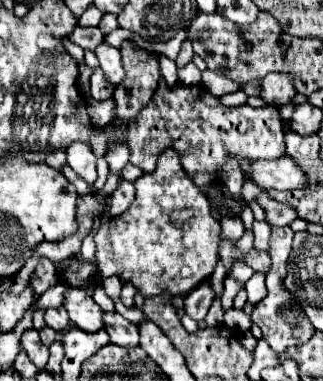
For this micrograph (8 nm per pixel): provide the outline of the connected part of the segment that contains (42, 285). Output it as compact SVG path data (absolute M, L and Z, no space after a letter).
M43 257L31 275L31 287L35 293L45 293L55 283L55 265Z

